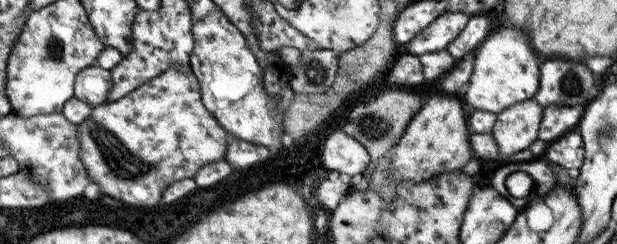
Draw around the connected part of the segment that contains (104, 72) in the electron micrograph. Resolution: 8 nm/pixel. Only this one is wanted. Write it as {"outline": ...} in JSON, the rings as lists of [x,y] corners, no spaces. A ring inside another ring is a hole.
{"outline":[[[98,65],[87,67],[76,76],[74,97],[84,103],[99,106],[108,101],[112,84],[112,76],[107,69]]]}

